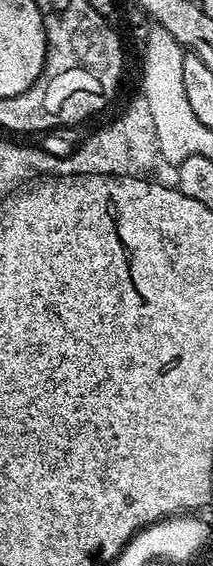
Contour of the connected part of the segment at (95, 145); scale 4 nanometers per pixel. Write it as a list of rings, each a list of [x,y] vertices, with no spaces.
[[[139,73],[134,96],[130,104],[125,108],[118,120],[98,129],[92,133],[78,148],[76,152],[71,151],[65,154],[58,154],[54,162],[70,162],[70,170],[110,170],[117,174],[150,174],[152,168],[152,154],[161,154],[169,164],[177,166],[175,158],[170,158],[166,150],[162,150],[162,138],[158,138],[158,122],[154,122],[154,110],[150,110],[150,94],[146,94],[146,76]]]

